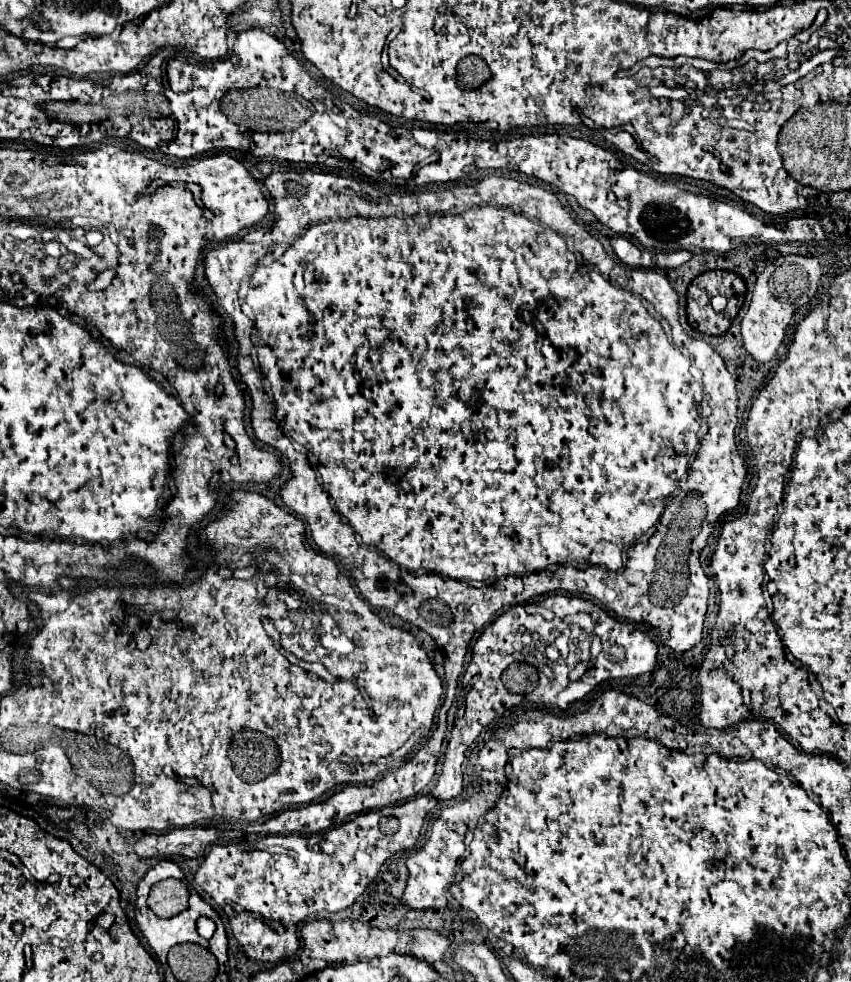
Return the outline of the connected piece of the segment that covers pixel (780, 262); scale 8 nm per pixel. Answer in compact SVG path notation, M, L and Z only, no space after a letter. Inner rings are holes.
M782 256L756 278L752 302L746 310L746 316L742 318L742 342L748 354L758 364L768 364L774 358L778 346L786 336L786 328L794 312L814 298L822 274L824 274L822 256L810 256L810 258Z

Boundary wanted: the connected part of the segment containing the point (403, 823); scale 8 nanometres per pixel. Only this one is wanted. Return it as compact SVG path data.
M456 750L444 752L442 774L438 776L438 782L432 788L434 794L432 792L428 794L430 800L426 808L422 808L420 798L414 798L400 806L388 806L376 812L362 812L360 816L354 816L352 820L328 832L320 832L308 838L302 838L296 834L274 834L274 836L264 836L262 840L252 842L252 844L250 842L232 842L228 846L212 844L208 856L204 858L202 866L198 868L194 876L194 882L208 896L212 896L212 900L226 912L234 938L240 942L242 950L246 952L250 960L260 962L260 964L282 962L284 958L290 958L298 952L298 944L296 944L298 922L304 922L312 914L318 914L322 910L338 912L338 910L348 908L366 890L366 886L376 878L376 874L382 868L382 862L386 862L392 854L414 846L426 814L434 808L432 796L440 798L442 794L442 798L454 798L462 792L462 770L460 770L462 762L464 762L464 752L456 752Z

